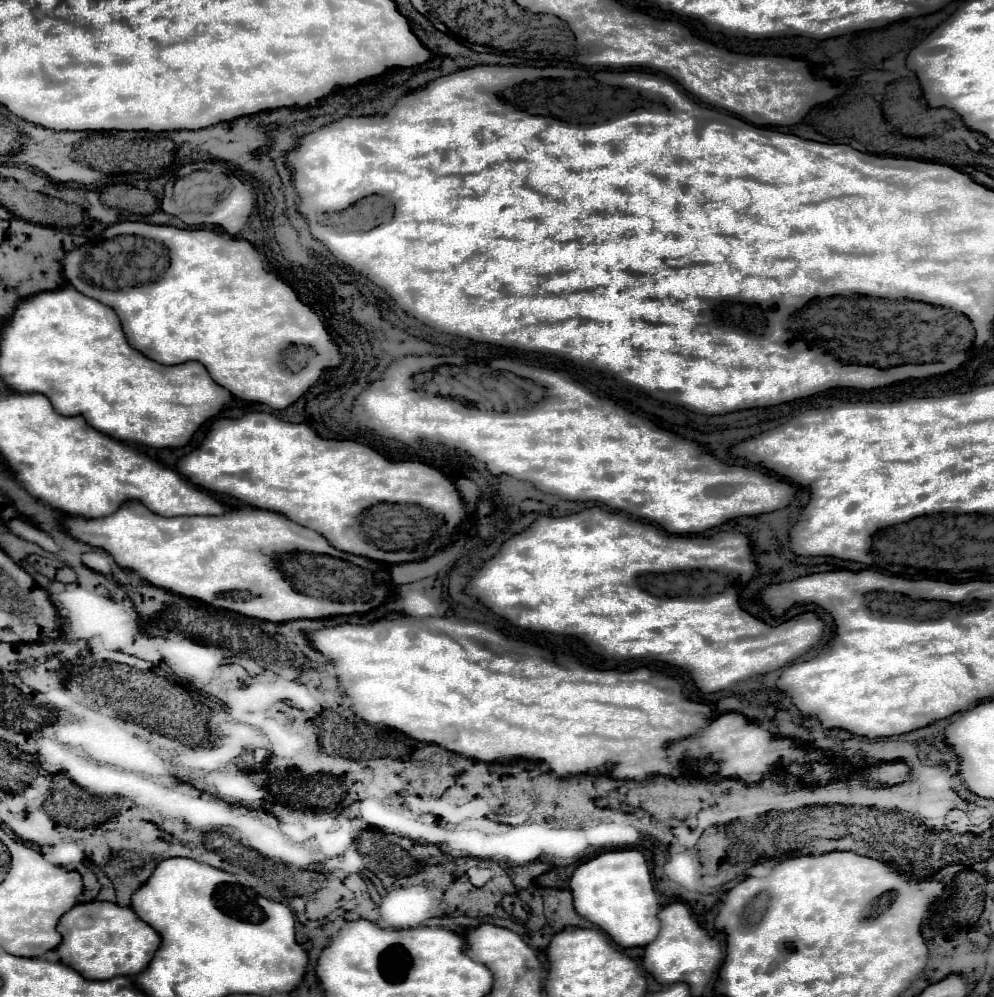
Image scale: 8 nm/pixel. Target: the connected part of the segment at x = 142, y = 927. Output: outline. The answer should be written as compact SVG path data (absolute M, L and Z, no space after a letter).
M84 902L76 904L70 912L66 912L58 924L58 932L62 934L62 944L58 946L58 956L64 964L74 968L76 972L82 972L88 980L110 980L114 976L138 976L146 966L152 962L156 950L162 944L162 936L144 920L138 918L138 914L132 908L124 908L112 902Z

